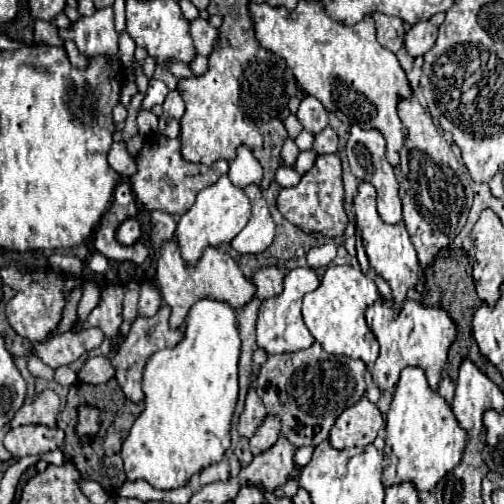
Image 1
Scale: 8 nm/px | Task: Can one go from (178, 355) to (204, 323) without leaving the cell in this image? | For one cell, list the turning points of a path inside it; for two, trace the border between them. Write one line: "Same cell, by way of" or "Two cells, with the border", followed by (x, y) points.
Same cell, by way of (193, 356)

